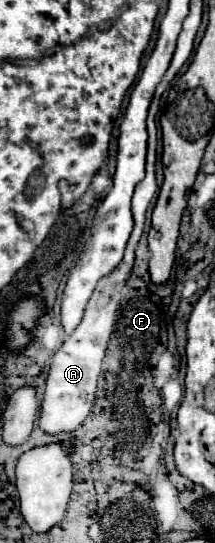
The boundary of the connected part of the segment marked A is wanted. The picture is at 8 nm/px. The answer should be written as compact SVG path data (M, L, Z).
M148 124L148 156L146 156L146 178L136 186L134 196L132 196L132 216L134 216L134 230L132 236L126 244L126 252L122 262L108 274L104 276L88 306L84 312L84 318L80 322L80 326L74 330L74 334L70 338L66 338L66 342L62 344L62 348L54 354L52 360L52 368L48 372L48 380L46 380L46 392L42 398L42 412L40 412L40 420L38 426L46 432L46 434L62 434L62 432L74 432L90 414L92 404L94 404L94 396L96 396L96 382L98 382L98 374L100 374L100 366L102 366L102 358L106 354L106 346L112 334L112 326L118 314L118 304L120 304L120 288L126 284L130 272L132 272L132 264L134 264L134 250L136 244L142 236L144 230L144 222L146 222L146 210L158 190L156 186L156 176L154 176L154 162L156 162L156 124Z

